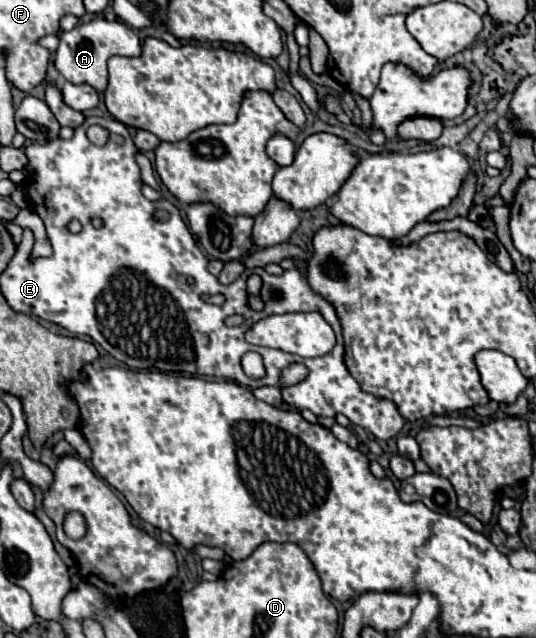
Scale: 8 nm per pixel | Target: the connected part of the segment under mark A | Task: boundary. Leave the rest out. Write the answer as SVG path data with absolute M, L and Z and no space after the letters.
M96 18L92 22L80 24L70 32L60 36L60 46L54 52L56 70L72 84L90 84L96 92L104 92L108 86L108 60L112 56L130 56L138 58L142 54L140 38L124 24L124 22L108 22L104 18Z

